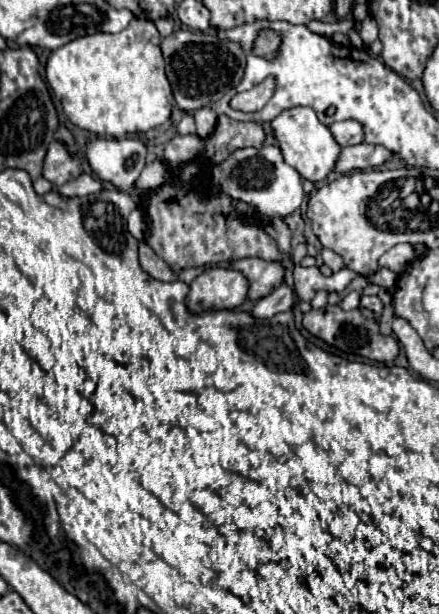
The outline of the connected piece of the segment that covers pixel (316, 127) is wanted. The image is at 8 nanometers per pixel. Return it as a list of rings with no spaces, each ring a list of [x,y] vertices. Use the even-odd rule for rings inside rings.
[[[293,107],[283,111],[277,119],[271,121],[273,129],[275,129],[275,137],[279,141],[279,147],[283,151],[285,163],[291,165],[293,169],[297,169],[297,173],[307,179],[307,181],[323,181],[329,177],[329,173],[335,171],[335,161],[339,161],[339,153],[341,153],[341,145],[335,141],[335,137],[331,135],[329,127],[325,127],[315,111],[311,107]]]

